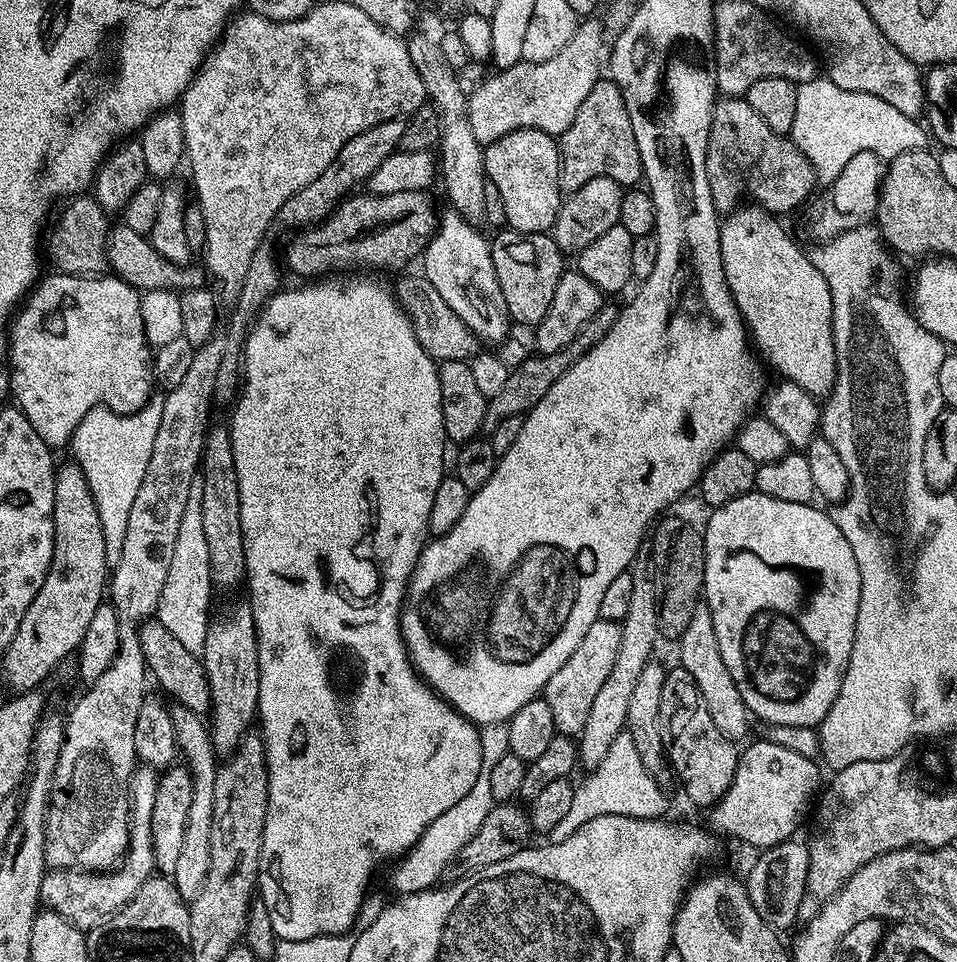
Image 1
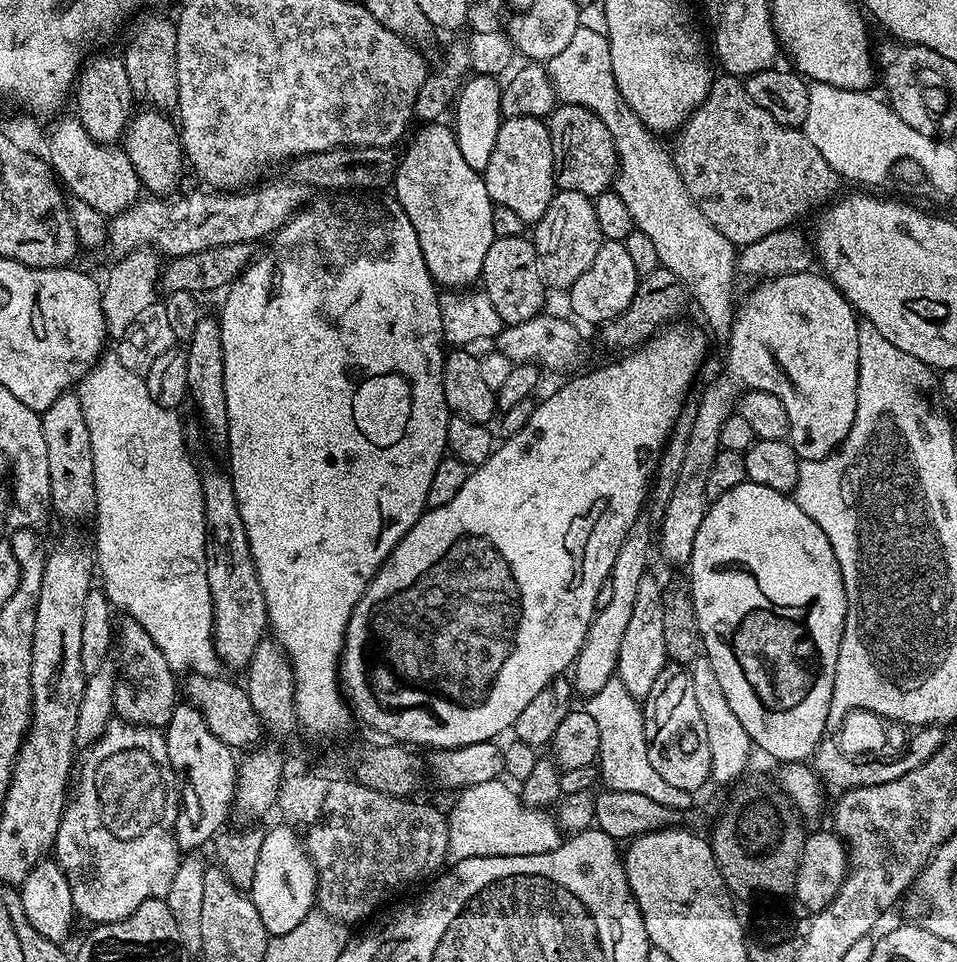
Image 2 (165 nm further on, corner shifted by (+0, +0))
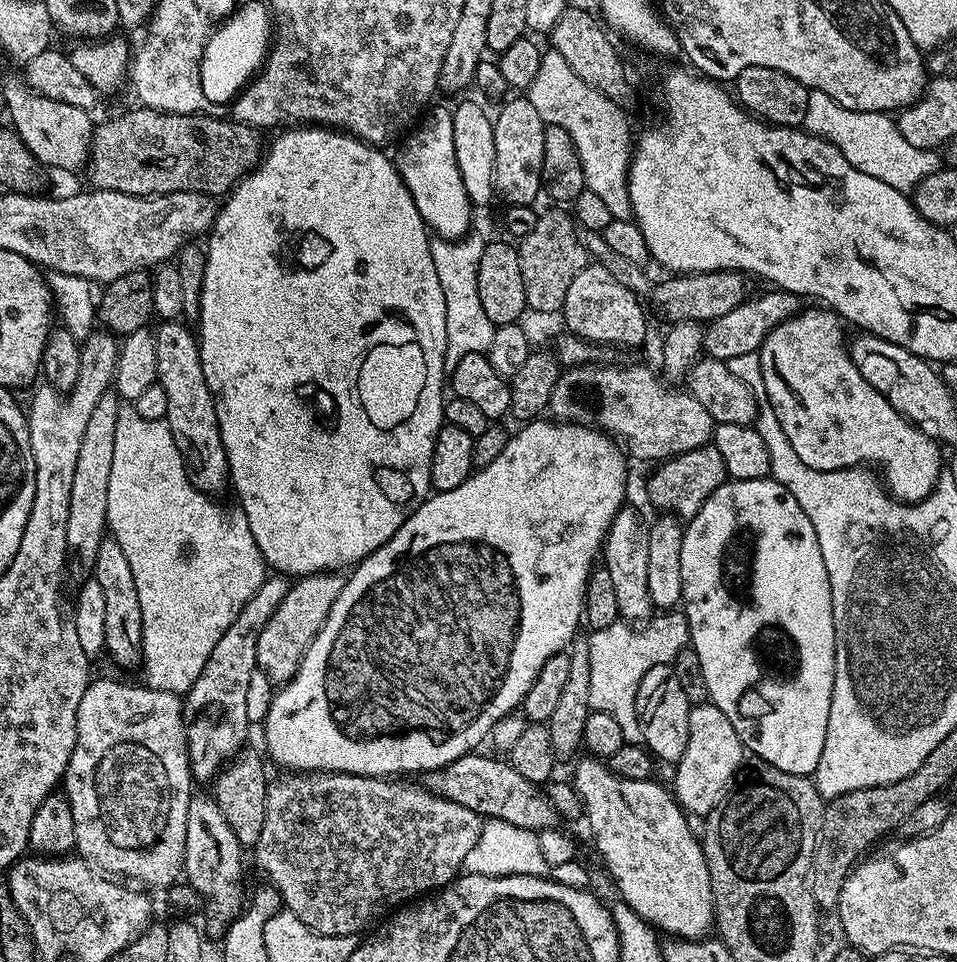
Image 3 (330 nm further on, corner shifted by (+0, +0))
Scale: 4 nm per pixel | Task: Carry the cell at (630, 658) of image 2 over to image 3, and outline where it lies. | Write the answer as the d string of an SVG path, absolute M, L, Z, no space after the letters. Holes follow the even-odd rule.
M625 506L614 518L608 531L608 537L604 539L602 566L606 570L610 570L614 590L618 593L620 620L624 622L644 622L654 612L654 605L650 598L650 586L646 586L646 561L648 551L650 551L648 530L649 525L646 520L644 524L643 518L631 506Z

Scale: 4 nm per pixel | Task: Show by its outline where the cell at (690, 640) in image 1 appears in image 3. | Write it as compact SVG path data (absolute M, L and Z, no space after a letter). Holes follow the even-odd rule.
M693 703L690 710L690 738L686 742L682 758L674 764L676 803L685 813L707 817L714 810L714 806L718 806L723 800L724 793L729 791L745 760L744 743L738 738L738 730L730 726L730 718L726 718L726 714L722 714L722 710L718 710L714 703Z

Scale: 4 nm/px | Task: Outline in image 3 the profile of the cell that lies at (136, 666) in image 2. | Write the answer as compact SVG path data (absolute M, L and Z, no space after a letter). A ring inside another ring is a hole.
M111 538L104 539L98 546L98 558L94 558L94 566L90 569L91 579L102 586L104 604L106 606L106 642L104 652L112 655L116 664L124 668L139 669L144 663L142 650L142 602L138 602L138 586L134 586L134 573L130 571L130 561L122 546Z

